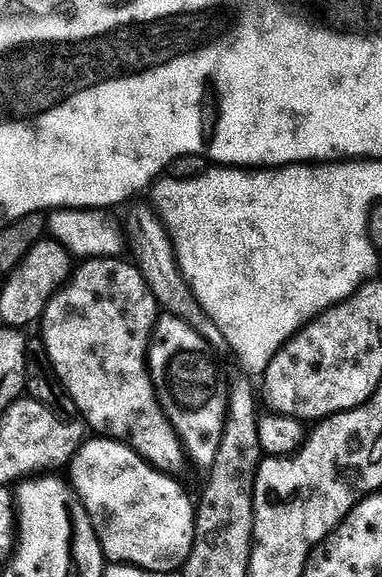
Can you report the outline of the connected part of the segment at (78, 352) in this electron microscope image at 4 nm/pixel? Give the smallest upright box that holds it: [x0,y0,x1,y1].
[40,258,180,468]

